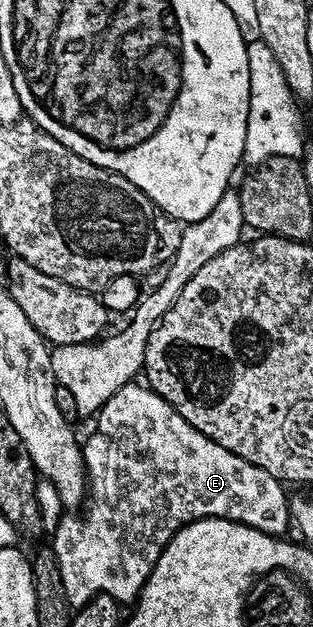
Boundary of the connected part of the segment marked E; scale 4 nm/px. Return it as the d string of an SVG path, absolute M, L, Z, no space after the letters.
M130 382L123 385L108 402L102 405L95 416L97 421L97 432L89 436L89 441L84 441L83 451L85 454L85 474L87 477L87 505L85 516L73 516L77 514L65 514L58 524L58 528L51 533L51 547L55 558L59 562L59 574L63 578L63 590L67 590L70 609L76 610L91 598L95 598L100 592L107 594L111 598L122 602L136 601L140 596L159 554L167 546L169 539L181 528L186 528L191 522L196 520L234 520L240 524L246 524L252 528L258 528L261 532L268 532L271 536L284 537L288 528L291 528L291 517L289 514L289 496L285 492L286 485L282 481L276 480L267 470L239 458L239 454L231 454L231 450L223 450L219 442L211 442L195 426L191 426L184 420L177 411L164 400L158 392L146 386L144 383Z

